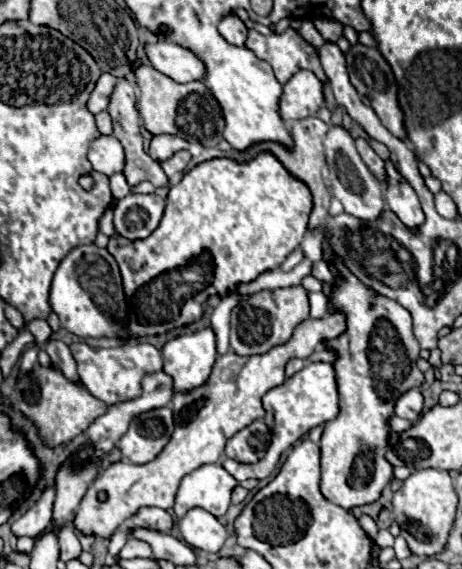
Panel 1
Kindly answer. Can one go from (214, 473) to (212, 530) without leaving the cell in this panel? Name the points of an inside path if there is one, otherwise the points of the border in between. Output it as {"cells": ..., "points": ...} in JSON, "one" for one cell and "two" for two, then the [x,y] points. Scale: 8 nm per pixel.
{"cells":"two","points":[[179,520],[183,519],[188,511],[196,507],[205,509],[208,513],[218,518]]}

